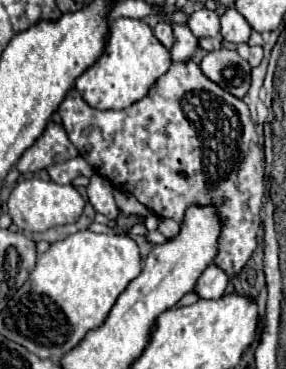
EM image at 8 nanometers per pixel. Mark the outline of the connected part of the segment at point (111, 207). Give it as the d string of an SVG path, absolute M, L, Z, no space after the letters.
M97 173L91 177L91 183L87 185L89 203L95 207L97 213L103 213L107 219L115 219L119 215L113 193L115 193L115 187L109 183L109 179L105 179Z

